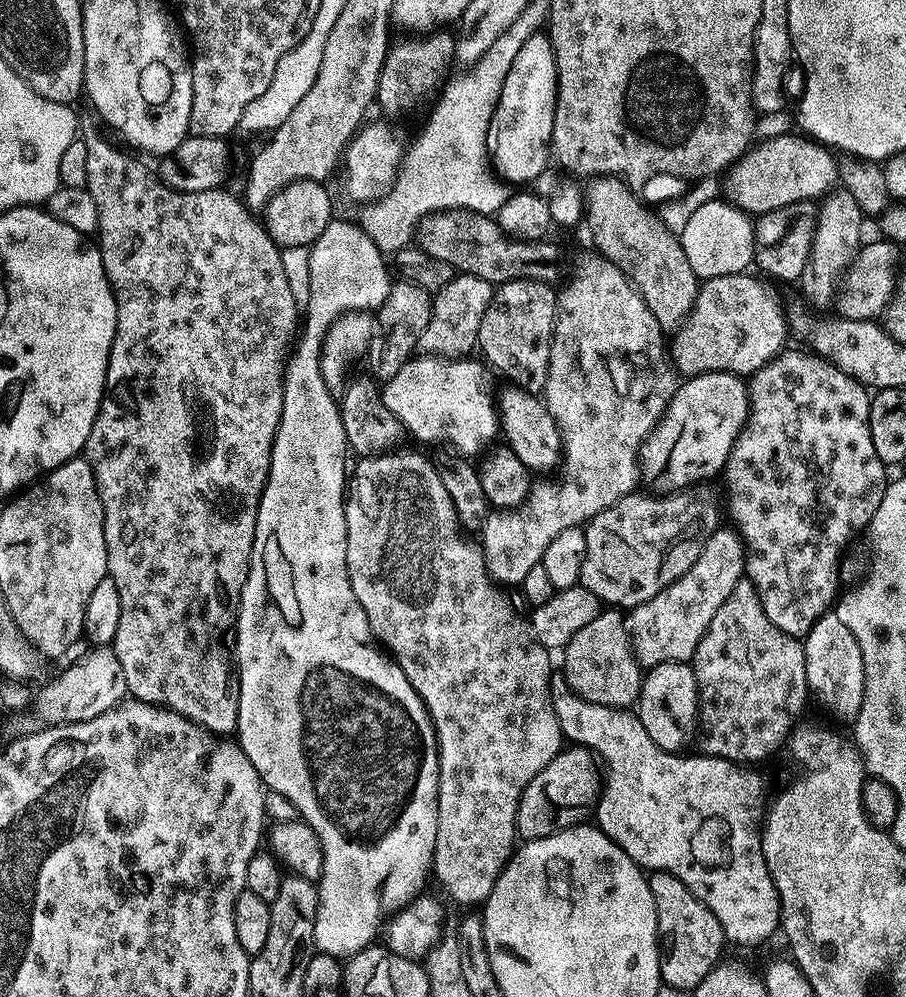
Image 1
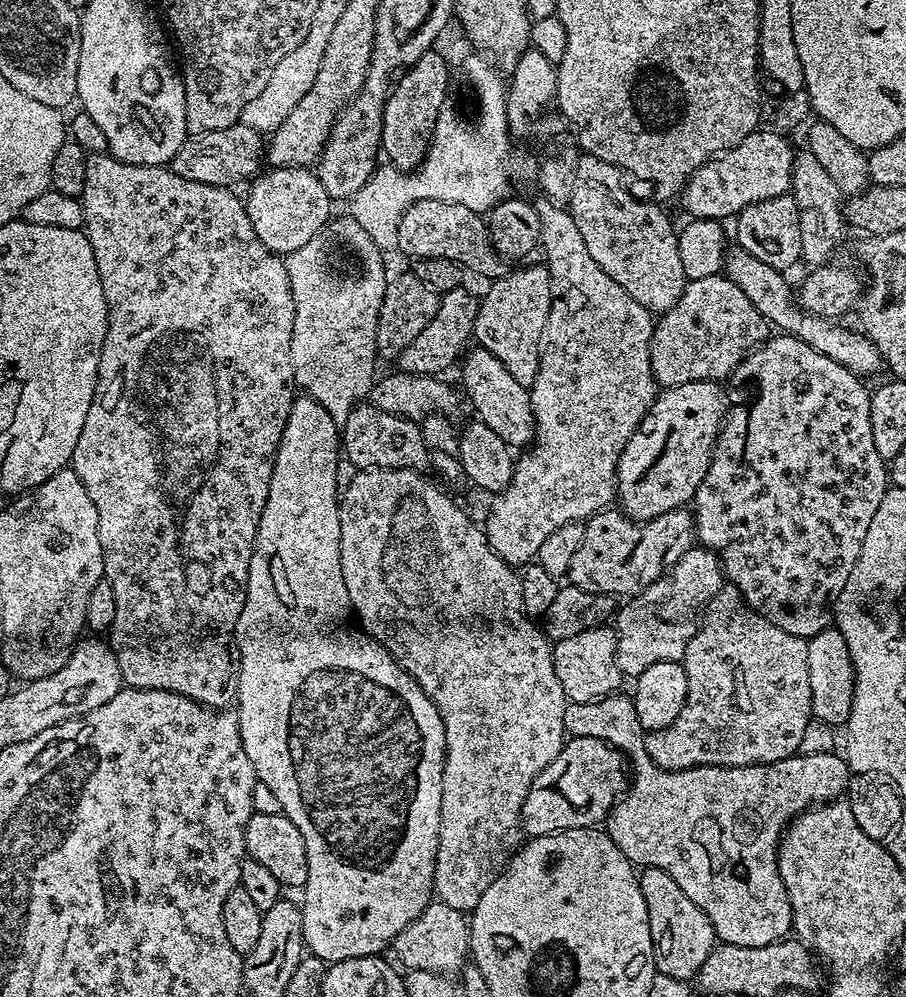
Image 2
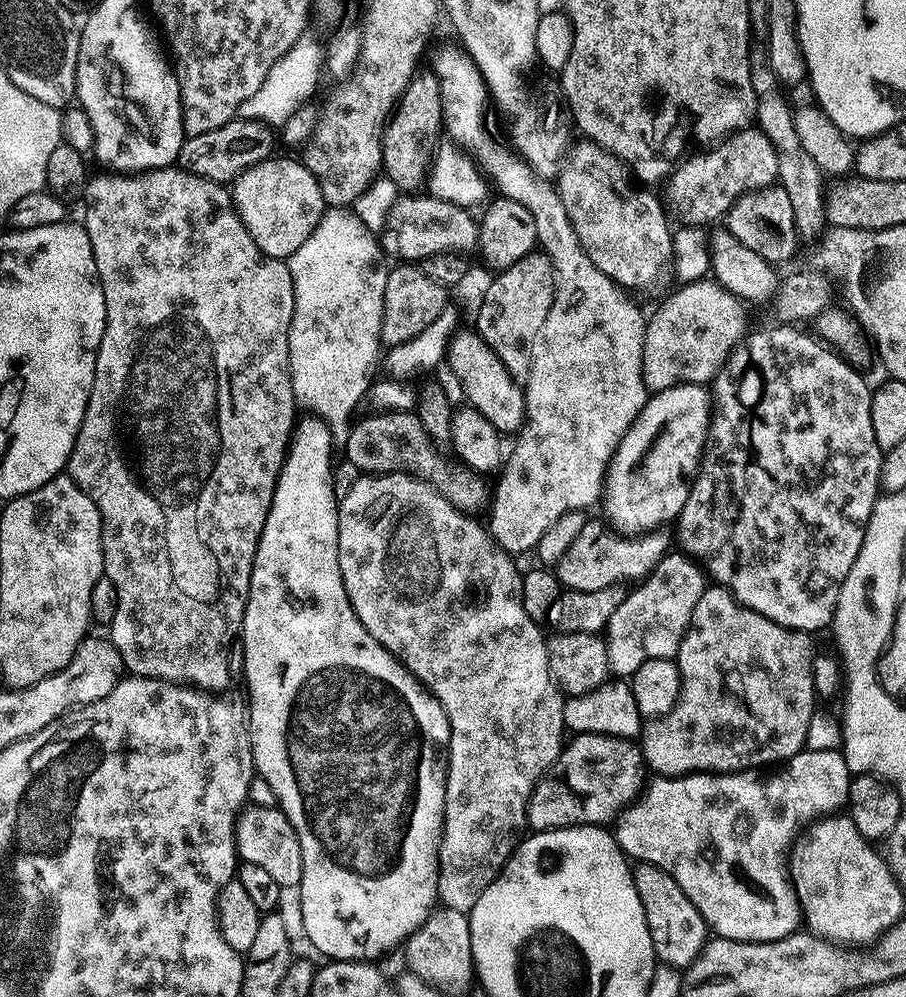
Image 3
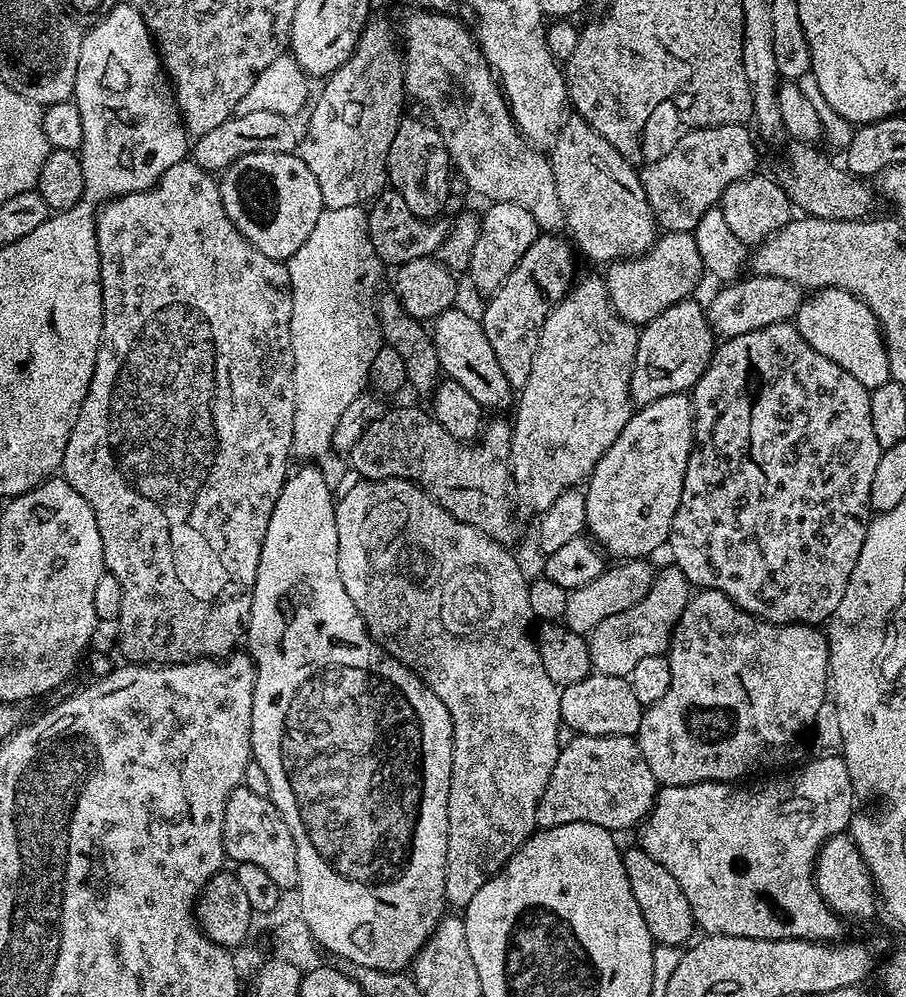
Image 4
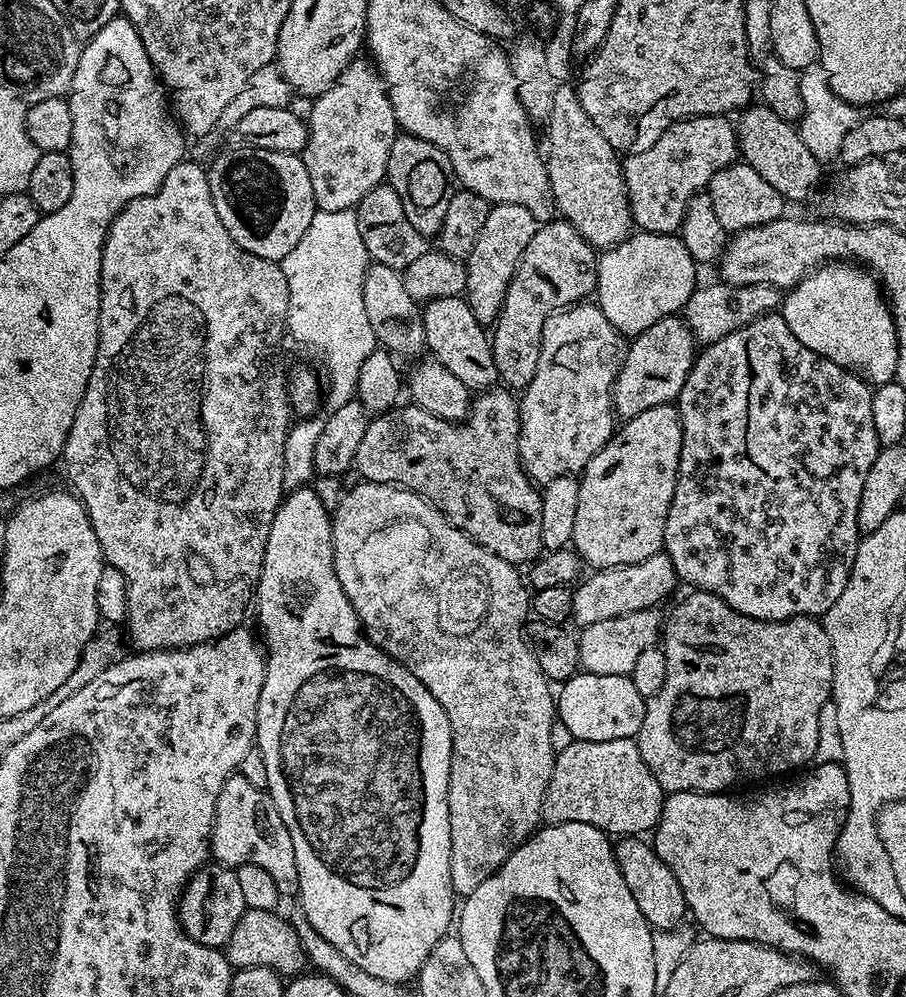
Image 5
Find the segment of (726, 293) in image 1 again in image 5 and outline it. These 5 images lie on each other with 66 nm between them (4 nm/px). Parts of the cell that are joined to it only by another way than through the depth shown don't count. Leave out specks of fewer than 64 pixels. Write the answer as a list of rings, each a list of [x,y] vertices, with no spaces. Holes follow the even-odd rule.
[[[679,315],[667,316],[654,326],[650,326],[645,332],[640,332],[627,345],[624,361],[620,367],[620,372],[616,376],[616,381],[612,387],[612,407],[616,409],[616,415],[620,418],[631,418],[642,414],[642,410],[650,410],[650,406],[662,406],[671,404],[680,395],[682,386],[692,369],[694,351],[697,347],[696,340],[692,337],[692,332]]]

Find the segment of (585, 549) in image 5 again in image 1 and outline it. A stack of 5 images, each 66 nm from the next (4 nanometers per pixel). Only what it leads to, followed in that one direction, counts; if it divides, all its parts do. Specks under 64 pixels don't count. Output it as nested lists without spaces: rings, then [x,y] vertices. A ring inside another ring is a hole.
[[[734,372],[689,376],[677,387],[660,421],[640,447],[638,472],[656,494],[691,489],[711,476],[719,477],[730,450],[748,420],[748,386]]]

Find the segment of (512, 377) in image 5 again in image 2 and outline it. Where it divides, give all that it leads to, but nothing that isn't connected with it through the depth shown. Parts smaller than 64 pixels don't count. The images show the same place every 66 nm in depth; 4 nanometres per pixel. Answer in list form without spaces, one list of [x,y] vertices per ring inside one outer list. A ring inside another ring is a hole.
[[[543,263],[527,264],[513,267],[516,268],[513,272],[512,269],[505,271],[504,275],[495,277],[489,283],[492,285],[484,300],[482,296],[476,310],[474,340],[479,347],[490,350],[490,354],[494,354],[494,358],[510,370],[514,382],[531,389],[538,374],[542,330],[552,305],[552,279]]]

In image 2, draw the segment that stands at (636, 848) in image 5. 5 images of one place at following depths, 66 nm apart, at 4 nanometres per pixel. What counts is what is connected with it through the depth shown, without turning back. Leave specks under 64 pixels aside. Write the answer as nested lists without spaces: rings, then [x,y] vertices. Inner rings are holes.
[[[644,868],[639,873],[639,878],[650,922],[652,949],[656,951],[657,973],[691,981],[718,943],[710,918],[706,918],[706,914],[702,914],[702,910],[698,910],[698,906],[694,906],[690,898],[686,898],[682,886],[678,886],[678,882],[674,882],[674,878],[666,874],[666,870]]]

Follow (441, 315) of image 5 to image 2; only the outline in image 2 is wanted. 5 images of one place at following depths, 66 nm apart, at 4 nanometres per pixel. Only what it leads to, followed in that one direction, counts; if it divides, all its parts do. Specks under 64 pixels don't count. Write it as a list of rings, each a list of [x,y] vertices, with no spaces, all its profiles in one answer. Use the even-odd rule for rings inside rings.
[[[479,346],[469,347],[463,353],[459,368],[460,380],[478,419],[486,422],[486,426],[490,426],[490,430],[494,430],[494,434],[498,434],[498,438],[505,440],[513,449],[520,450],[530,444],[536,435],[531,391],[514,382],[510,370],[506,370],[506,366],[502,366],[490,350]]]

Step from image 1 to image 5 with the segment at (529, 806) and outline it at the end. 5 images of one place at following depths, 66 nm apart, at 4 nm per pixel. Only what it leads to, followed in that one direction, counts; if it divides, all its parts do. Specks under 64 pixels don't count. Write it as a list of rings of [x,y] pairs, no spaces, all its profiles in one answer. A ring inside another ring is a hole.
[[[620,734],[615,738],[573,740],[566,750],[556,753],[542,816],[548,824],[586,822],[612,838],[640,838],[655,829],[665,799],[664,787],[650,774],[635,739]]]

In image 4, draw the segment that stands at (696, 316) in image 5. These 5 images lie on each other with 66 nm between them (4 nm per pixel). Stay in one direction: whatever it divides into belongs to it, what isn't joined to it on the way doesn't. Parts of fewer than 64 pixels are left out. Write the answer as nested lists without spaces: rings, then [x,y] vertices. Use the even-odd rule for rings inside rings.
[[[749,275],[749,280],[745,278],[737,279],[735,282],[725,283],[712,296],[712,301],[706,304],[708,313],[708,326],[717,337],[727,338],[738,334],[750,334],[750,330],[762,330],[766,326],[774,326],[791,321],[800,308],[802,299],[802,289],[800,285],[790,282],[786,278],[770,278],[769,276]]]

